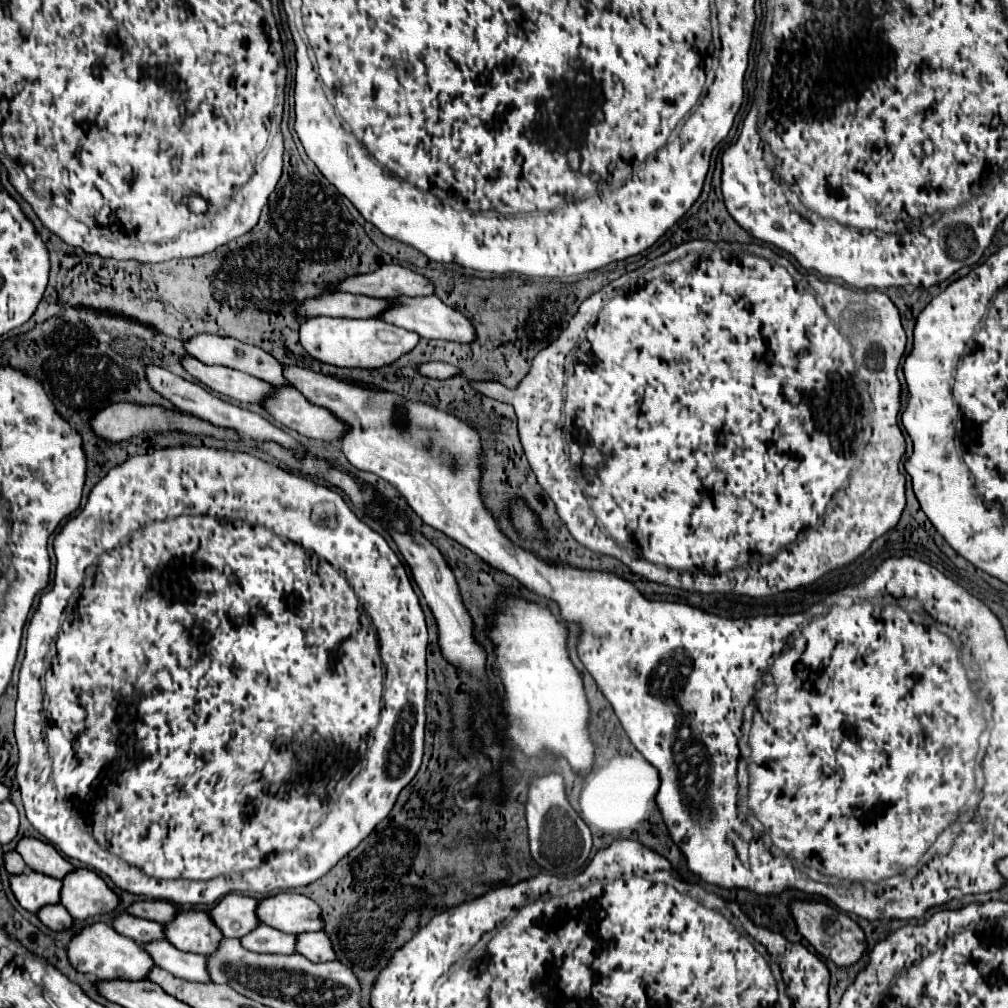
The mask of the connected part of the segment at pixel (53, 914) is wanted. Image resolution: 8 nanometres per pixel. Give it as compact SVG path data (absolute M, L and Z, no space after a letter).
M54 904L54 906L44 906L42 912L38 912L38 918L50 928L50 930L70 930L74 926L74 918L66 912L66 908L62 904Z

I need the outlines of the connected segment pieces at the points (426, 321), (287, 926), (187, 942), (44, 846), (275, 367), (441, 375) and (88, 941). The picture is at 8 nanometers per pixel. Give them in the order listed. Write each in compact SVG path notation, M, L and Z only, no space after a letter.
M434 294L432 296L416 296L416 298L400 296L398 302L394 302L394 306L390 310L386 310L386 314L382 314L380 318L394 326L418 332L422 338L428 338L428 340L448 340L448 342L458 342L458 344L470 344L470 342L474 342L474 336L476 336L472 322L458 310L446 306Z
M276 894L260 902L258 916L268 926L274 926L288 934L322 930L322 910L318 904L302 894Z
M180 910L174 922L166 924L166 940L184 952L210 956L218 950L222 938L220 928L210 920L208 912Z
M22 838L16 850L24 858L26 866L34 872L42 872L46 876L60 880L76 870L52 844L36 838Z
M202 334L202 336L194 336L190 342L186 342L186 350L190 356L198 358L200 362L206 362L206 364L220 364L220 366L230 366L234 370L240 370L240 372L246 372L246 374L252 374L254 378L262 378L264 382L272 384L274 388L282 388L282 386L290 386L290 382L284 378L284 364L278 362L274 356L270 356L268 352L256 348L256 346L250 346L250 344L242 344L234 338L222 338L222 336L208 336L208 334Z
M428 362L420 366L420 372L428 378L438 378L438 380L446 380L446 378L454 378L460 374L460 368L446 364L446 362Z
M104 922L82 928L82 932L76 934L68 946L68 958L78 972L92 974L98 980L146 980L146 972L154 968L152 956L144 950L144 946L118 934Z

